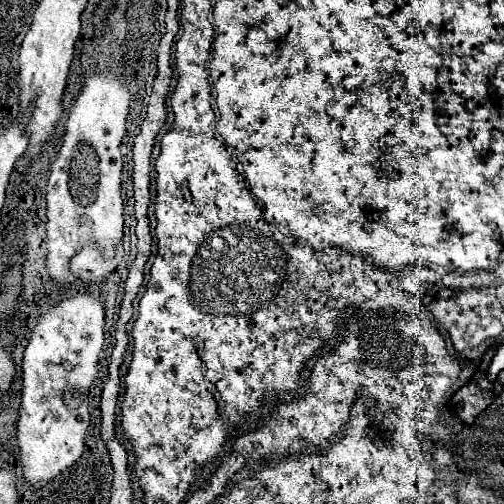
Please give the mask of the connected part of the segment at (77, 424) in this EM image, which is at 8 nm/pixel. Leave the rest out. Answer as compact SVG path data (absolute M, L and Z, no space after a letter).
M78 294L50 308L32 332L22 360L24 384L16 422L22 478L32 490L50 484L84 452L84 432L90 422L88 388L98 373L102 344L104 307L94 294Z

